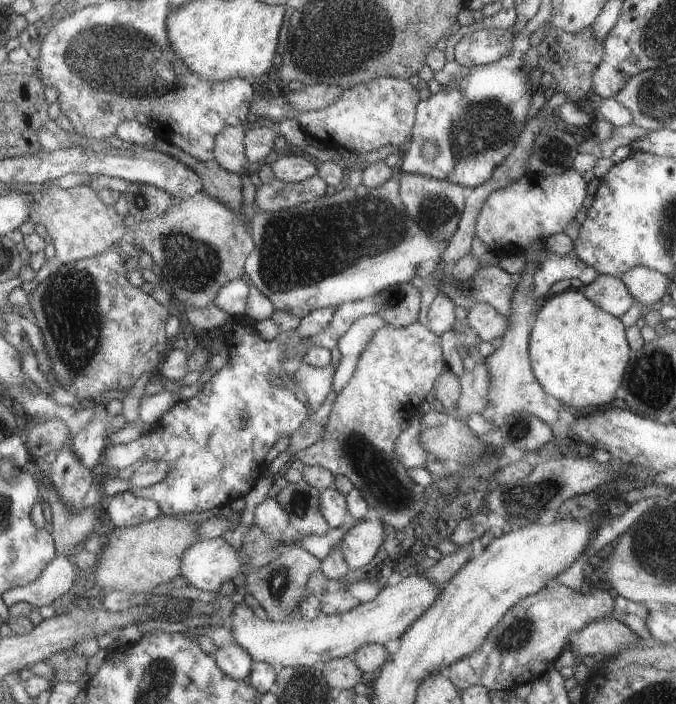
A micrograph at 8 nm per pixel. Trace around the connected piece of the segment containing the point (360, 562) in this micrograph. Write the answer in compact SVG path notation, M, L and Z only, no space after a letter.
M362 520L348 531L340 546L348 559L352 570L370 564L386 542L386 526L384 520Z

